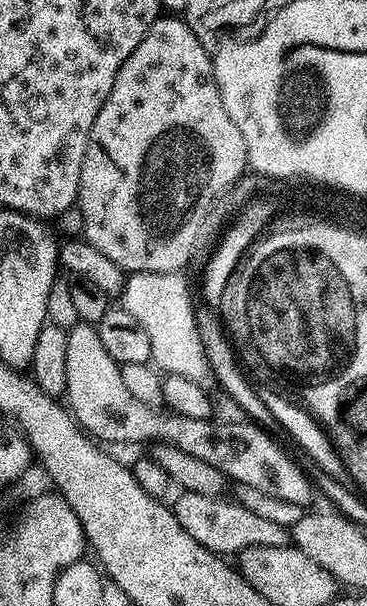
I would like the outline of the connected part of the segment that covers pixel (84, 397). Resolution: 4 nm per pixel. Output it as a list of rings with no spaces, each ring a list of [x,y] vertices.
[[[79,322],[76,327],[69,328],[66,332],[66,336],[68,337],[68,381],[66,382],[66,394],[64,396],[65,402],[68,404],[70,402],[70,407],[72,410],[73,418],[77,419],[78,426],[82,428],[83,431],[89,433],[95,440],[101,441],[103,444],[111,445],[110,443],[147,443],[147,445],[153,445],[156,443],[167,443],[168,445],[176,445],[176,449],[184,449],[184,453],[192,453],[192,457],[200,457],[200,461],[208,461],[208,465],[216,465],[216,469],[220,469],[223,471],[224,474],[226,474],[227,480],[233,481],[234,483],[243,483],[244,485],[252,485],[256,489],[264,489],[264,493],[268,493],[269,495],[275,495],[276,497],[284,497],[284,501],[292,501],[293,503],[301,503],[303,505],[309,504],[308,501],[310,499],[310,491],[312,492],[312,484],[309,479],[307,479],[306,474],[302,470],[298,468],[298,465],[296,463],[293,463],[291,461],[289,455],[286,454],[285,451],[282,450],[281,447],[278,446],[275,436],[269,435],[267,431],[263,431],[261,427],[258,426],[257,423],[253,421],[242,421],[246,423],[217,423],[217,418],[211,417],[208,419],[197,419],[196,417],[184,417],[183,415],[176,415],[171,413],[169,410],[166,409],[159,409],[156,407],[149,407],[148,405],[144,405],[144,401],[136,401],[136,397],[132,397],[132,392],[128,390],[127,387],[124,386],[124,381],[120,377],[120,365],[116,360],[113,360],[109,357],[108,352],[104,347],[101,345],[100,341],[100,333],[98,332],[97,326],[93,323],[84,323]]]

